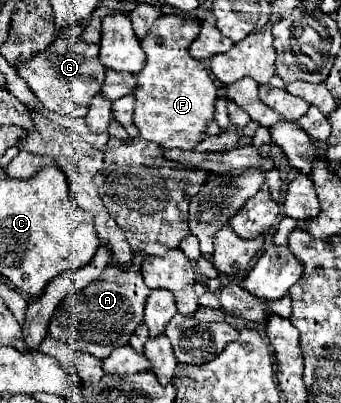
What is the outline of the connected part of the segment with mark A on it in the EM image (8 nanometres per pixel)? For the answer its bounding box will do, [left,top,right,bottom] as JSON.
[48,256,150,358]

